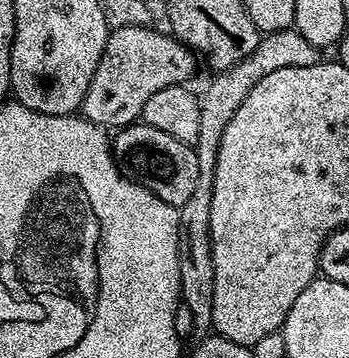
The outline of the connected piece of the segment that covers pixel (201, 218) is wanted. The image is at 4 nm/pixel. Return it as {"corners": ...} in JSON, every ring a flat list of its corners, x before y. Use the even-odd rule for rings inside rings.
{"corners":[[269,31,260,40,260,44,238,65,229,71,219,72,216,80,199,96,200,112,198,113,198,141,194,144,198,157,198,185,190,201,178,208,180,213,180,301,190,309,190,317,194,317,192,339,207,339,213,330,212,314,214,313,214,261,212,260,212,238,210,237,210,197,214,189,214,165,218,161,218,145,222,145,222,133,226,133,226,125,238,113,238,105,246,101,250,91,267,74,274,70,292,66,314,66,321,62,321,48,310,45,302,33,291,31]]}

